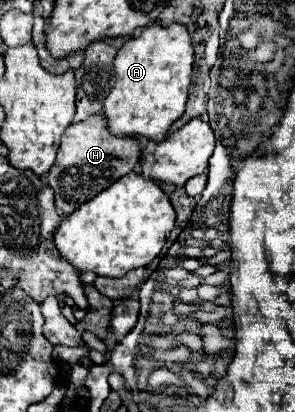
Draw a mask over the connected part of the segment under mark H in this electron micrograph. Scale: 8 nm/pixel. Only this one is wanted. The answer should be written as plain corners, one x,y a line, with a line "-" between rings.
94,114
66,128
56,162
46,174
46,182
56,194
56,208
60,210
60,214
68,216
78,206
92,200
96,194
114,184
118,178
130,174
138,162
140,140
134,140
134,136
114,136
110,128
106,128
106,118
102,114

